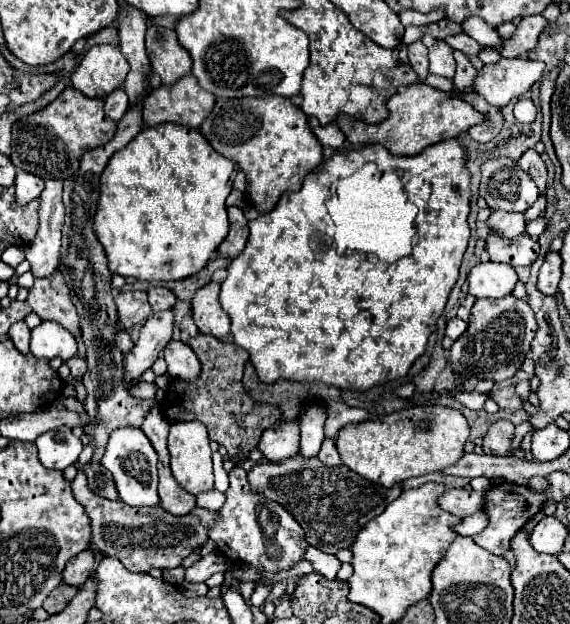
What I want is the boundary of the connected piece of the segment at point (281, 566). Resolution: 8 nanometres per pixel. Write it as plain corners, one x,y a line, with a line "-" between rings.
239,465
229,471
229,489
225,495
227,501
219,509
219,519
209,531
209,537
217,543
221,557
233,563
245,563
263,573
263,579
255,583
255,591
251,595
251,603
255,607
261,607
273,589
273,585
265,585
265,579
273,579
277,573
289,571
293,565
303,561
309,543
305,541
305,533
291,513
287,513
279,503
273,503
269,499
263,499
263,495
249,491
247,473

